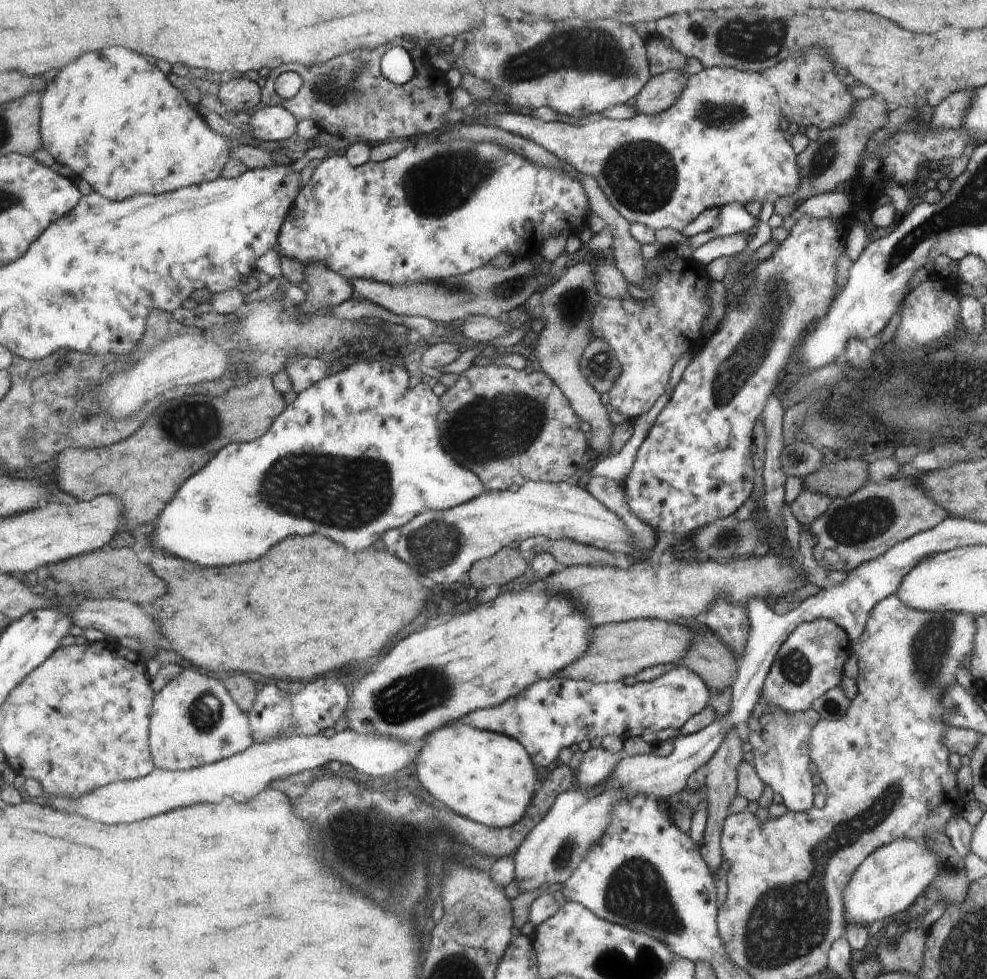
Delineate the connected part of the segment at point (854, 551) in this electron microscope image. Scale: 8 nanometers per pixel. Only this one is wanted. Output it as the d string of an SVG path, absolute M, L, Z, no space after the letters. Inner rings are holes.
M913 478L892 479L884 484L867 483L850 497L836 497L824 514L809 525L815 538L814 558L827 571L849 573L857 566L873 561L907 538L932 529L949 516Z

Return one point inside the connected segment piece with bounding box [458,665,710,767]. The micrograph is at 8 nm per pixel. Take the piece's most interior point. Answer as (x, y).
(554, 714)

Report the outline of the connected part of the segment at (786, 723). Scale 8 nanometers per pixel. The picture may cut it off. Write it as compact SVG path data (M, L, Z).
M762 699L754 705L747 718L749 742L754 753L753 765L758 776L770 787L773 792L782 796L786 810L803 813L813 807L813 798L816 787L812 783L810 768L810 732L818 721L820 715L815 710L789 713L780 707L769 705Z

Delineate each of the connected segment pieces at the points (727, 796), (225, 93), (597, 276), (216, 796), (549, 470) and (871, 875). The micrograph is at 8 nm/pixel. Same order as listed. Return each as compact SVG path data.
M737 728L728 731L720 748L716 751L716 754L714 754L714 756L706 763L706 766L708 767L705 779L707 788L707 823L703 834L701 853L703 854L706 864L709 864L710 868L713 868L714 874L718 873L720 866L722 866L722 862L725 860L722 856L721 834L724 821L729 815L728 808L730 808L730 803L733 798L738 795L737 770L739 764L743 761L742 756L744 756L745 753L742 749L743 744L740 735L738 735Z
M237 76L222 85L218 97L228 112L251 114L260 106L261 87L261 82Z
M610 260L594 267L594 285L600 297L609 299L630 299L630 284L623 278L618 267Z
M347 729L327 738L317 735L292 735L276 738L265 743L254 742L249 749L220 762L204 765L186 772L156 769L147 777L135 781L112 783L87 794L81 799L47 796L51 805L67 813L80 813L98 822L122 824L143 821L167 812L199 804L222 804L228 797L240 802L253 799L259 792L270 786L273 780L314 770L326 762L333 766L350 764L364 776L395 776L409 772L418 750L394 739L365 735Z
M471 366L459 374L457 382L454 386L446 389L442 397L442 434L446 434L446 450L450 450L450 454L454 454L454 458L458 458L458 462L465 467L474 471L478 478L482 479L486 491L505 491L510 490L510 486L518 484L522 486L526 481L542 481L543 483L566 483L570 480L580 462L584 462L584 454L588 448L588 442L580 430L580 417L570 408L570 403L566 396L560 391L557 383L552 382L546 373L540 369L536 369L531 374L502 366Z
M901 838L881 846L861 862L849 882L845 894L847 924L866 925L876 920L885 921L890 916L910 909L914 901L924 893L926 886L941 873L939 856L923 842Z

